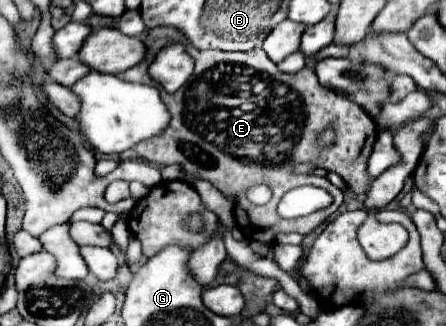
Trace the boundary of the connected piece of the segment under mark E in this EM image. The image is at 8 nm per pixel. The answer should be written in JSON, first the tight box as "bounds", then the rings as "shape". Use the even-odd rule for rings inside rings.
{"bounds":[122,27,376,245],"shape":[[[172,27],[148,29],[142,39],[148,47],[148,55],[144,63],[122,73],[122,79],[154,85],[154,79],[148,75],[148,65],[154,61],[156,53],[170,43],[182,43],[186,47],[196,61],[196,71],[190,77],[190,85],[186,85],[188,101],[186,91],[176,91],[172,95],[162,91],[162,99],[172,113],[172,121],[164,135],[138,143],[134,151],[142,159],[160,167],[178,163],[186,173],[210,181],[218,191],[222,191],[222,195],[236,197],[236,223],[246,239],[268,245],[274,243],[278,233],[294,231],[308,235],[342,205],[342,191],[338,187],[334,187],[328,179],[296,173],[296,163],[312,161],[326,171],[338,173],[342,179],[346,179],[354,193],[366,193],[370,189],[372,177],[368,175],[366,165],[374,141],[368,137],[368,133],[376,133],[376,125],[362,107],[352,103],[352,99],[322,87],[314,69],[306,67],[294,75],[282,73],[262,49],[252,49],[246,53],[198,51],[188,43],[188,39],[184,39],[180,31]],[[328,127],[336,133],[334,143],[326,147],[316,145],[316,137]],[[256,183],[264,183],[272,189],[270,203],[252,205],[246,199],[244,189]],[[300,185],[314,185],[330,191],[334,205],[300,219],[278,217],[276,205],[280,197]]]}

